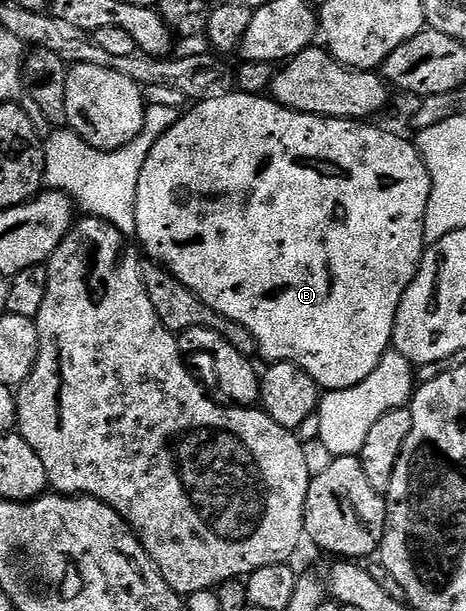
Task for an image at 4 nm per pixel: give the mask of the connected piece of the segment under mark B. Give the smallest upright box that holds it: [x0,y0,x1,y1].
[135,90,431,392]

